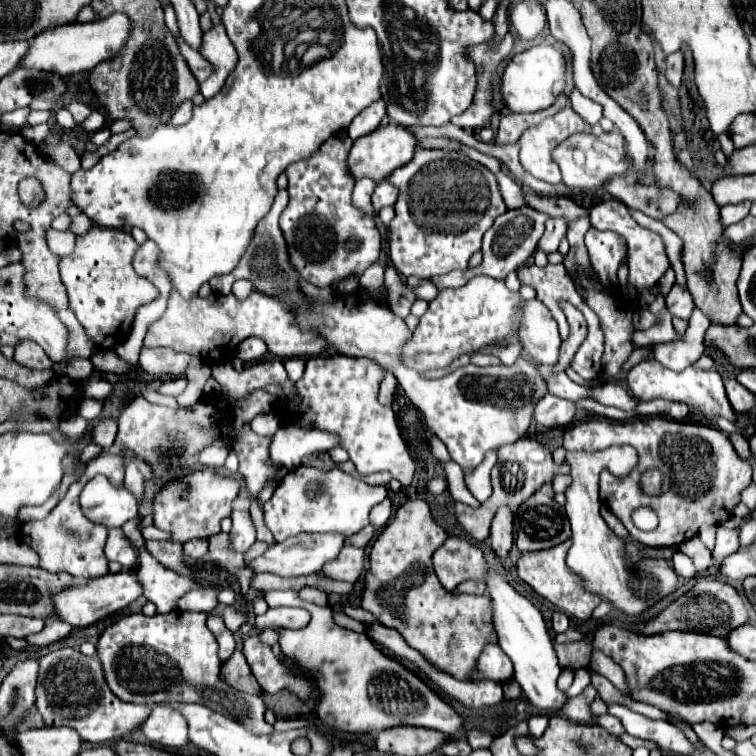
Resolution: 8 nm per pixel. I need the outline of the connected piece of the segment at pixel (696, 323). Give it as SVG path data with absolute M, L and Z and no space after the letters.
M695 309L685 331L685 339L679 343L655 345L651 349L651 359L659 361L661 365L674 371L681 371L683 367L693 365L705 351L703 337L705 337L705 331L709 325L711 325L711 321L699 309Z

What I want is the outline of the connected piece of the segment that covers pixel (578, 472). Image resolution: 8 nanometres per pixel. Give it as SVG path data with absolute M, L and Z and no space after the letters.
M629 445L611 447L597 453L567 451L565 463L569 465L571 477L571 485L565 491L565 509L573 531L571 549L567 553L567 567L581 579L585 591L599 595L603 601L609 601L615 609L627 615L639 615L663 597L671 595L679 587L679 577L669 561L661 557L641 557L633 563L625 551L625 541L621 541L599 515L599 473L607 469L615 477L624 479L637 463L637 451Z

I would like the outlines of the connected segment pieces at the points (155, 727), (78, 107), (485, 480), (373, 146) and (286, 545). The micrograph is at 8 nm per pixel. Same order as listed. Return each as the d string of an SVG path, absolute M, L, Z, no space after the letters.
M153 707L149 719L143 725L143 735L151 743L159 743L169 749L185 747L189 743L187 737L187 721L185 717L171 707Z
M79 101L69 103L67 109L73 113L73 117L75 117L77 123L83 123L83 121L91 115L91 107L89 107L89 105L83 105L83 103L79 103Z
M497 451L487 453L485 461L483 461L473 473L469 473L469 475L465 477L465 485L467 485L467 489L473 493L473 497L475 497L479 503L491 495L489 471L491 471L491 467L495 465L495 461L497 461Z
M389 123L389 125L379 125L375 131L371 131L369 135L363 135L359 137L355 143L353 143L353 149L349 153L349 169L353 173L355 179L361 179L361 177L371 177L375 181L381 181L385 179L393 169L397 167L403 167L407 165L415 151L419 149L419 139L415 137L413 131L409 131L407 127L401 127L401 125L395 125L395 123Z
M301 533L297 537L291 537L283 543L273 543L265 555L257 557L249 567L255 573L275 573L281 577L299 577L299 575L311 575L323 569L323 565L327 561L333 561L335 557L339 557L341 549L345 545L345 535L341 533Z

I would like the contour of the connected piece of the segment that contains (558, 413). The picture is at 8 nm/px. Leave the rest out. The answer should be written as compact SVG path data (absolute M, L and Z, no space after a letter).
M545 393L533 411L533 421L543 427L565 427L577 413L575 403Z

